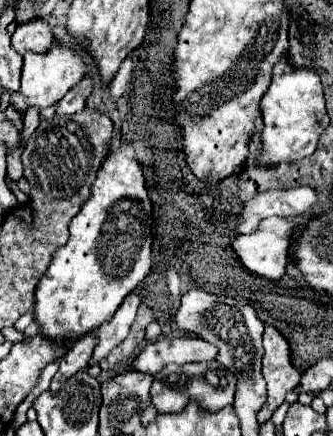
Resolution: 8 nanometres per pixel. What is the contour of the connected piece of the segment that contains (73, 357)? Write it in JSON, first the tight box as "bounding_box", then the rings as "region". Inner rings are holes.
{"bounding_box":[49,334,97,394],"region":[[[93,334],[93,336],[87,336],[85,340],[81,340],[81,344],[73,344],[73,352],[67,352],[67,354],[59,360],[59,370],[57,370],[57,374],[53,376],[51,386],[49,386],[49,392],[51,392],[51,394],[57,394],[57,392],[61,390],[61,386],[65,384],[65,380],[71,378],[75,372],[87,368],[95,344],[97,344],[95,334]]]}

